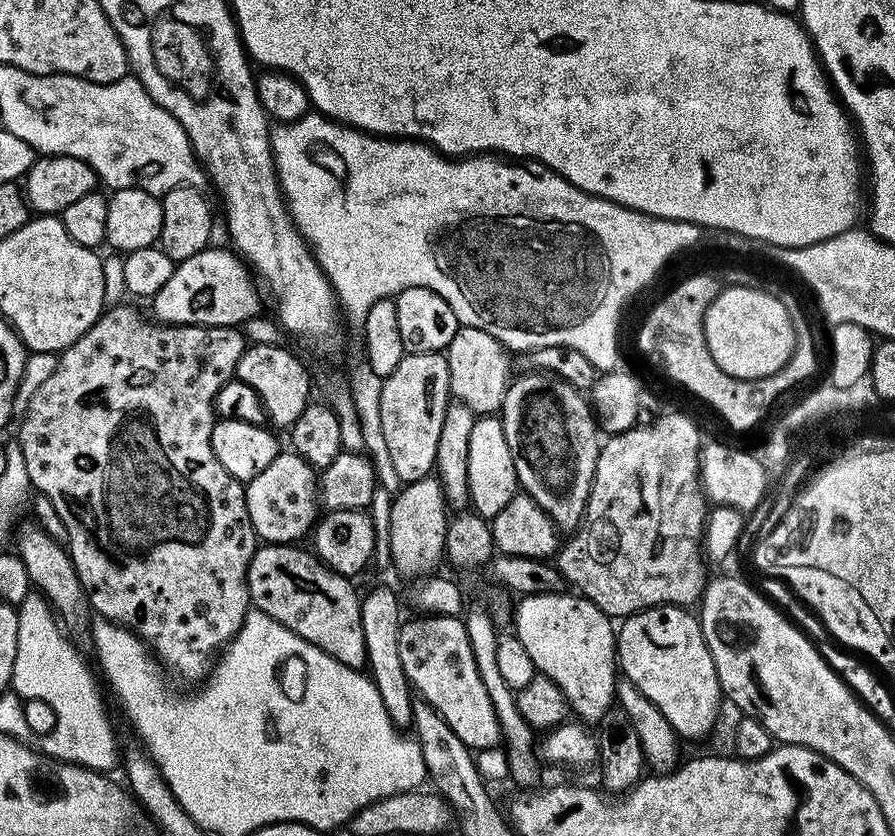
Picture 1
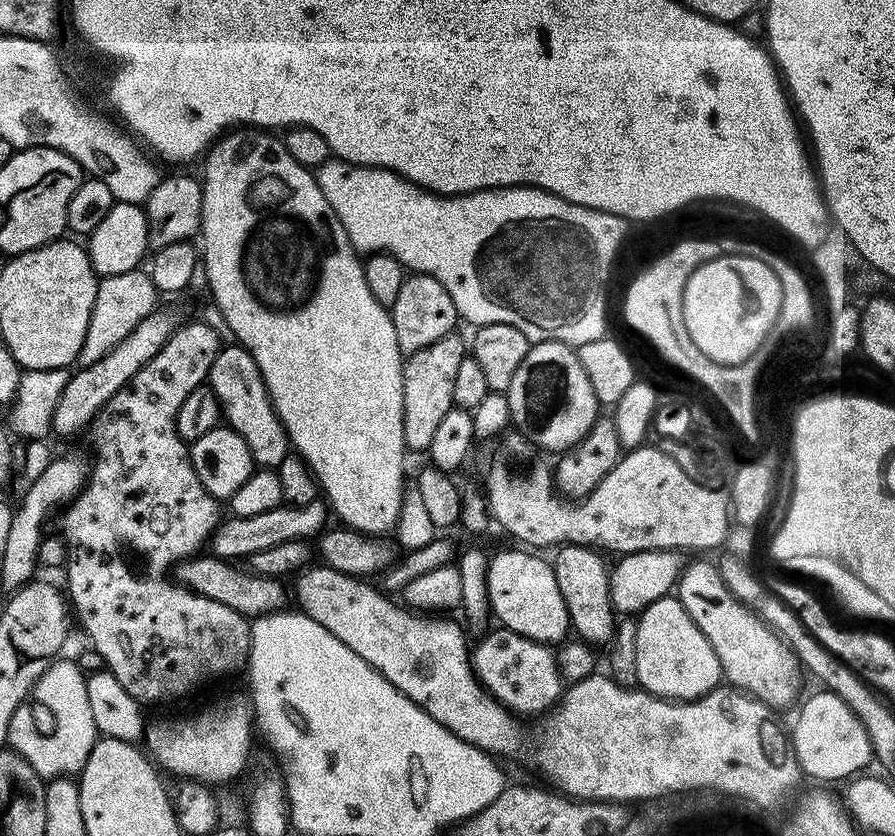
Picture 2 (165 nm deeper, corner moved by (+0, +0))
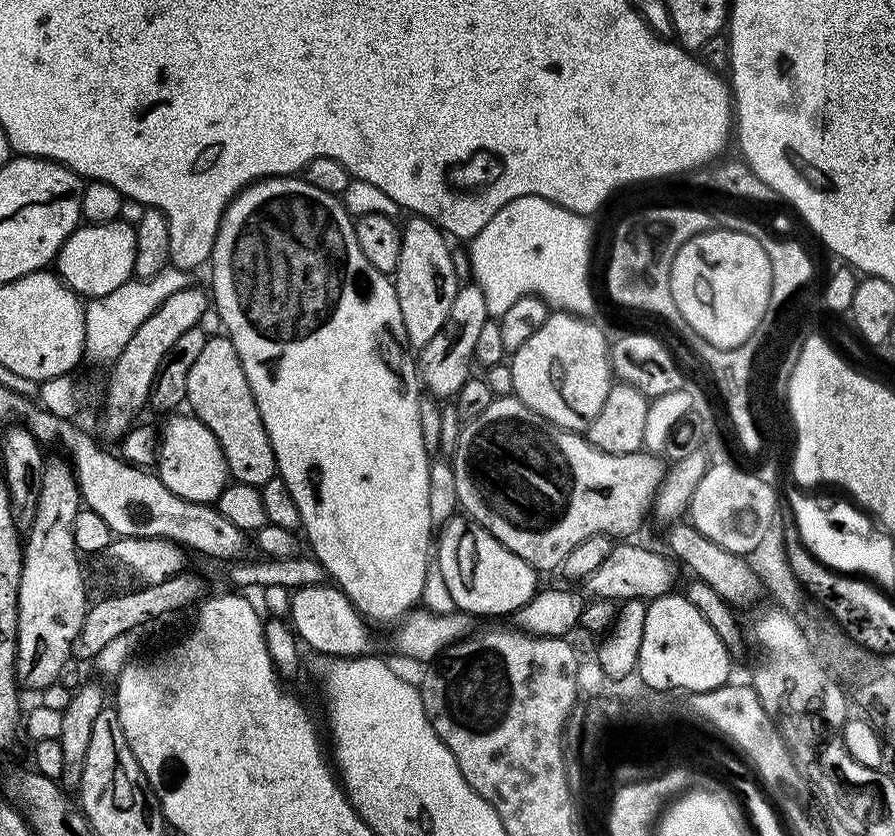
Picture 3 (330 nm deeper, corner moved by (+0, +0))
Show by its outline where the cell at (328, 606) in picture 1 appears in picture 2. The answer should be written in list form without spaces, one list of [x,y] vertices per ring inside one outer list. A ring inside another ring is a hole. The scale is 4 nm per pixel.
[[[197,554],[176,565],[174,580],[175,583],[189,588],[191,592],[202,594],[214,602],[222,602],[249,618],[266,616],[270,612],[278,612],[285,607],[284,588],[280,585],[282,583],[279,579],[260,576],[251,570],[239,572],[236,568],[239,567],[235,563],[222,560],[218,556]]]

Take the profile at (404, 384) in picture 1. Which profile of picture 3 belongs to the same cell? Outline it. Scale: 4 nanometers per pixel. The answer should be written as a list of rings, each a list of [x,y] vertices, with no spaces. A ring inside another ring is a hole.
[[[475,282],[461,283],[454,294],[454,306],[450,306],[450,314],[446,314],[446,322],[442,322],[442,330],[426,342],[426,346],[418,352],[418,379],[431,395],[437,398],[455,397],[468,381],[474,368],[474,345],[482,326],[489,320],[486,310],[486,298]]]

